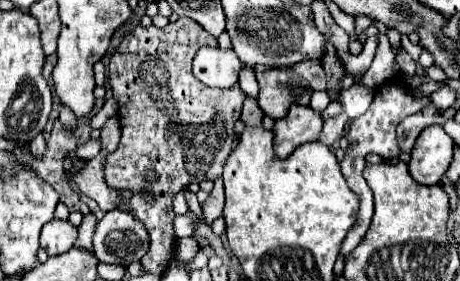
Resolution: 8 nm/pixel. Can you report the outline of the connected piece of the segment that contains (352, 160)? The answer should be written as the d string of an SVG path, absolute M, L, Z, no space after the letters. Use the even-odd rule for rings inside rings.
M397 74L393 80L389 80L389 86L379 86L377 92L375 92L375 98L369 106L369 110L355 118L351 128L349 128L349 134L347 134L347 140L349 140L349 146L347 146L347 154L345 154L345 160L341 162L341 172L349 184L349 188L359 196L359 202L361 202L361 208L359 208L359 216L357 216L357 222L353 224L353 228L349 230L343 246L341 246L341 256L349 256L351 250L363 240L369 224L371 224L371 218L373 218L373 194L371 194L371 188L367 186L365 178L363 178L363 168L365 168L365 156L369 152L381 152L381 148L389 148L391 152L391 158L399 156L399 146L397 146L397 140L395 140L395 128L397 124L415 114L417 110L425 108L425 104L429 102L429 98L421 96L421 98L413 98L407 88L403 86L403 80L401 80L401 74Z

